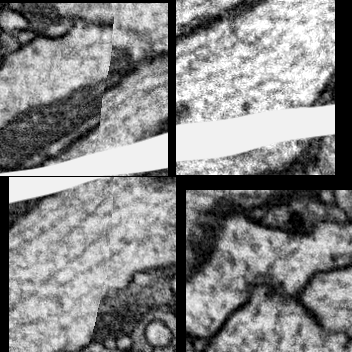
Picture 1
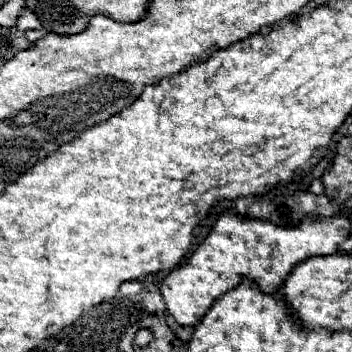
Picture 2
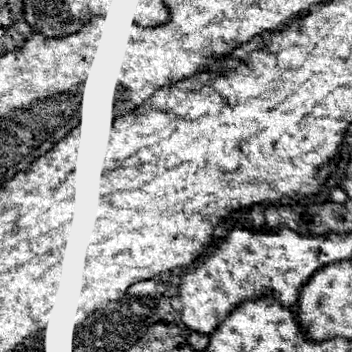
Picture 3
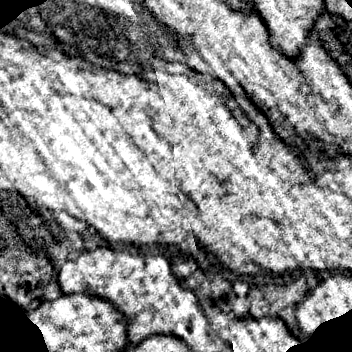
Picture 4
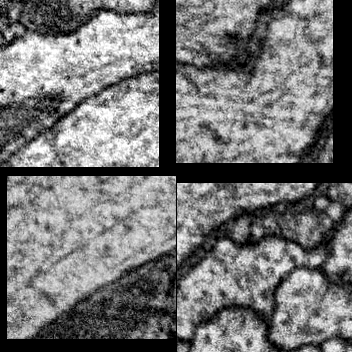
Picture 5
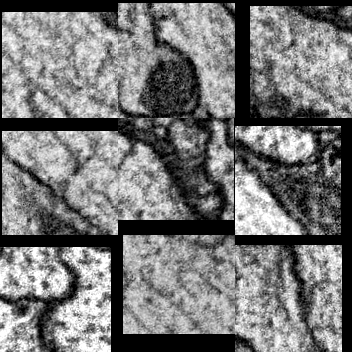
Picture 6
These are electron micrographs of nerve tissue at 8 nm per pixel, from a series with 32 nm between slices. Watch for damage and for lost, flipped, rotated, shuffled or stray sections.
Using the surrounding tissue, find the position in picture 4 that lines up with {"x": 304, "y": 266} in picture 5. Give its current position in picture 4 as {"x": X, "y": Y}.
{"x": 189, "y": 342}

